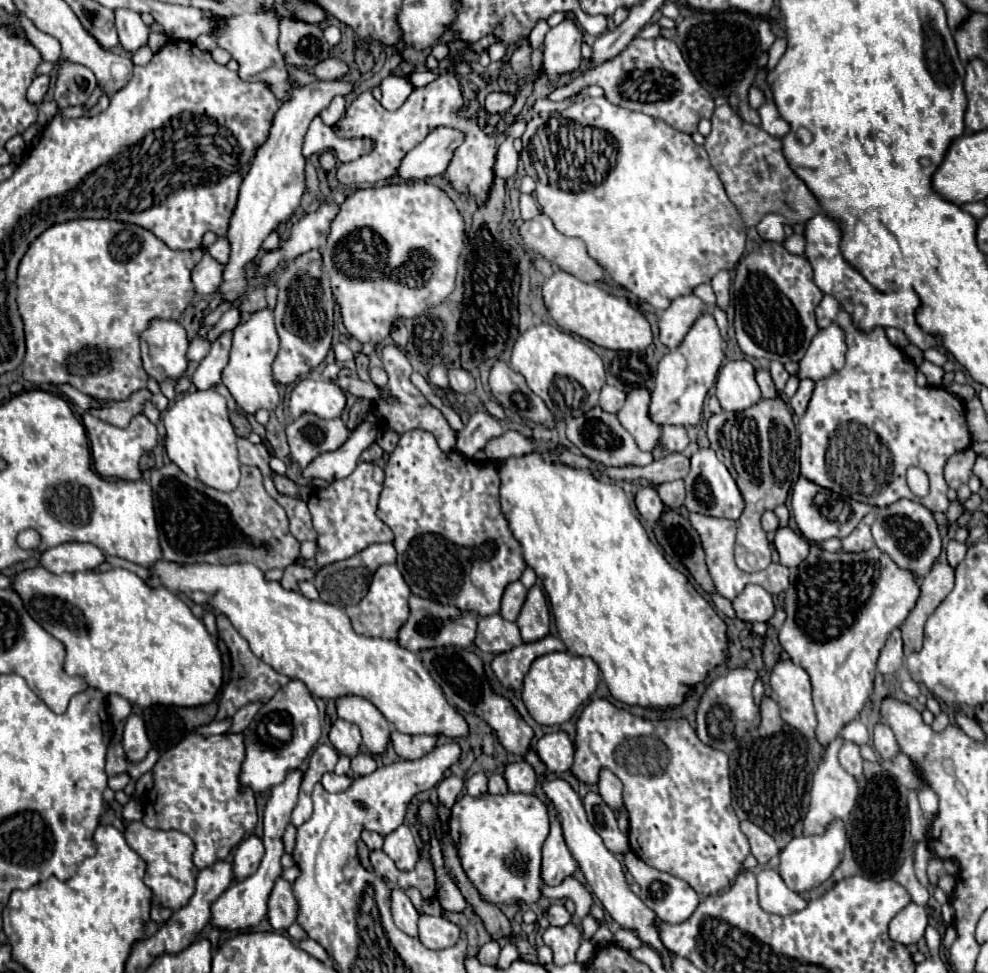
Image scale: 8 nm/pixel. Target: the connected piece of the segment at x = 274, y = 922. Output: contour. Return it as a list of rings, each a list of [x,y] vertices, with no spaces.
[[[279,878],[271,890],[269,896],[269,910],[267,910],[267,918],[269,924],[273,926],[273,930],[287,930],[297,916],[297,904],[293,898],[293,890],[291,884],[283,878]]]

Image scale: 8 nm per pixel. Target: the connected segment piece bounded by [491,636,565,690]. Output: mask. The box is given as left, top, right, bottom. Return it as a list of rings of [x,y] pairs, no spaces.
[[[545,636],[537,642],[525,642],[509,652],[497,654],[491,660],[491,668],[499,680],[499,684],[507,690],[521,690],[523,686],[523,676],[527,674],[531,662],[537,656],[555,652],[555,650],[565,650],[563,642],[555,636]]]

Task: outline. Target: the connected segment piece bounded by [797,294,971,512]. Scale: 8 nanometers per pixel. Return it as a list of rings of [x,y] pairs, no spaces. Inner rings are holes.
[[[825,294],[821,304],[815,308],[817,328],[827,328],[829,324],[837,324],[845,332],[845,344],[847,344],[847,356],[843,370],[835,372],[827,380],[815,382],[815,390],[809,402],[807,412],[797,424],[801,450],[799,450],[799,464],[801,464],[801,476],[805,476],[809,482],[829,488],[841,496],[849,496],[853,500],[885,508],[899,498],[909,498],[913,502],[919,502],[927,506],[931,512],[947,512],[949,500],[945,496],[947,484],[943,480],[943,466],[947,464],[949,456],[953,456],[959,450],[965,450],[971,444],[971,436],[965,430],[965,408],[963,404],[947,392],[939,390],[935,386],[917,386],[915,374],[917,366],[913,366],[901,348],[891,344],[891,340],[885,334],[885,328],[875,328],[871,334],[861,334],[849,314],[841,308],[841,304]],[[909,466],[917,466],[927,472],[931,490],[925,498],[915,496],[907,482],[905,472]]]

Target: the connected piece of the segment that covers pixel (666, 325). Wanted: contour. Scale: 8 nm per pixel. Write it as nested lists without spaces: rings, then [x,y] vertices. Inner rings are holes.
[[[693,294],[673,300],[673,304],[659,314],[659,342],[669,350],[677,348],[703,310],[707,310],[707,306]]]

